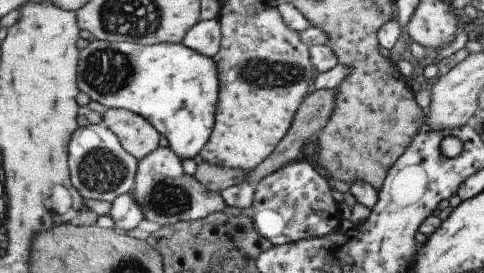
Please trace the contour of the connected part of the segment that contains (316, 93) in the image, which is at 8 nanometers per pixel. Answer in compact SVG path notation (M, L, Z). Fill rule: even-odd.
M314 90L310 92L310 95L306 96L305 102L302 103L302 107L296 111L294 115L294 121L290 125L290 131L286 133L286 137L276 145L274 153L264 159L258 167L250 170L244 177L242 177L241 182L248 183L250 185L257 185L259 181L262 181L264 177L273 174L275 171L278 171L284 165L294 161L300 155L302 146L307 143L314 142L315 137L320 133L321 129L324 129L328 124L328 121L331 119L332 113L335 110L335 97L338 95L336 90Z

